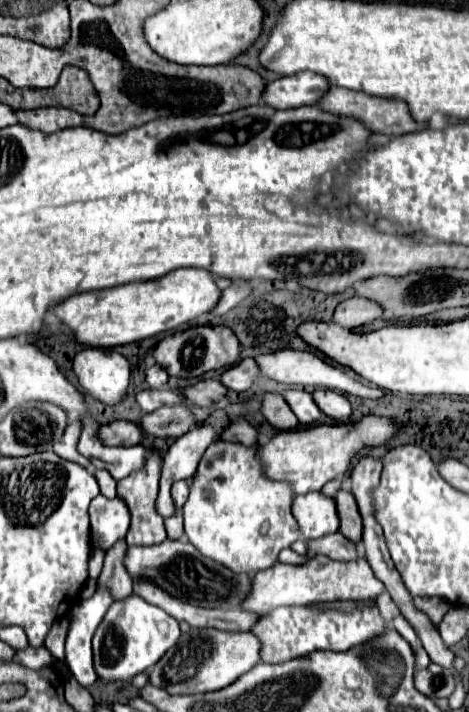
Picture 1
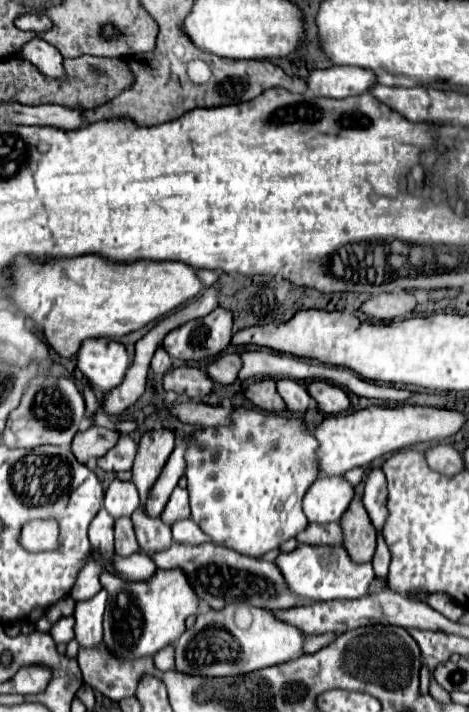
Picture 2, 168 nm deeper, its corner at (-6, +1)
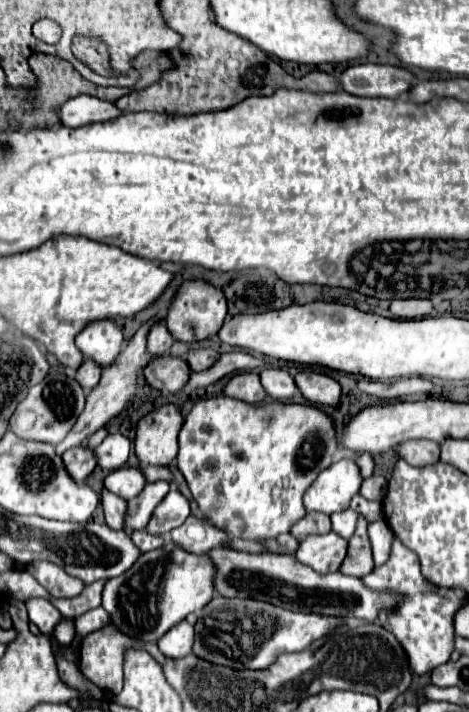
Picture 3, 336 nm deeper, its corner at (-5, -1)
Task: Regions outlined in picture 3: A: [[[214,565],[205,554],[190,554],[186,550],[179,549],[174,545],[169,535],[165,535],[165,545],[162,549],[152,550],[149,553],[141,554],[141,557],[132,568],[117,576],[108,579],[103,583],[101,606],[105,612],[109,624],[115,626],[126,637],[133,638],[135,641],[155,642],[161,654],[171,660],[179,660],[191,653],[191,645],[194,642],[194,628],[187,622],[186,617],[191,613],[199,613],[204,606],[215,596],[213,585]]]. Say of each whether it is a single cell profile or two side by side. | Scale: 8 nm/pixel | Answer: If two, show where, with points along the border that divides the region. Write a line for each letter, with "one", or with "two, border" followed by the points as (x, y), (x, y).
A: two, border (184, 620), (177, 623), (156, 642)

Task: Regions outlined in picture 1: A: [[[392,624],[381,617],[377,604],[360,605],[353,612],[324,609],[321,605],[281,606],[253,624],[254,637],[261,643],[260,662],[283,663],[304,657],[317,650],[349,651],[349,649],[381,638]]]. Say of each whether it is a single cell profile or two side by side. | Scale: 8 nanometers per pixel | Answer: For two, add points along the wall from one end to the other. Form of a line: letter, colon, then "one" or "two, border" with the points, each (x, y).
A: one

